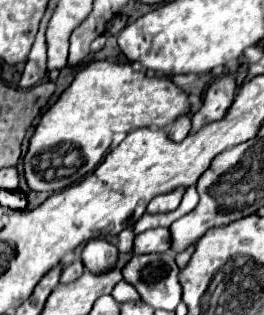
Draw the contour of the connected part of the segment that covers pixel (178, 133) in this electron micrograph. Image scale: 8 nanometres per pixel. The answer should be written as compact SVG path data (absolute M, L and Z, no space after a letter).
M181 114L175 122L173 122L173 128L169 130L169 138L175 140L175 142L181 142L191 130L191 118L189 114Z

